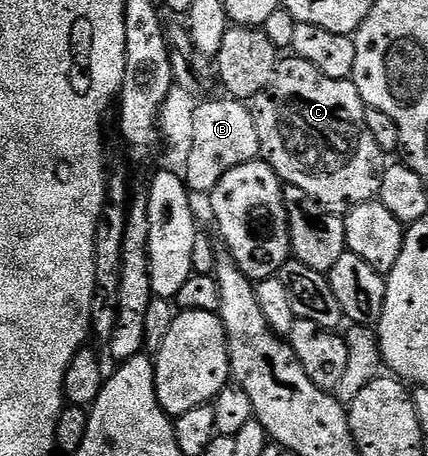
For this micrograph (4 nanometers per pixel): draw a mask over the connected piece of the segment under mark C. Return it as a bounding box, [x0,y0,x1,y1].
[249,57,388,217]

